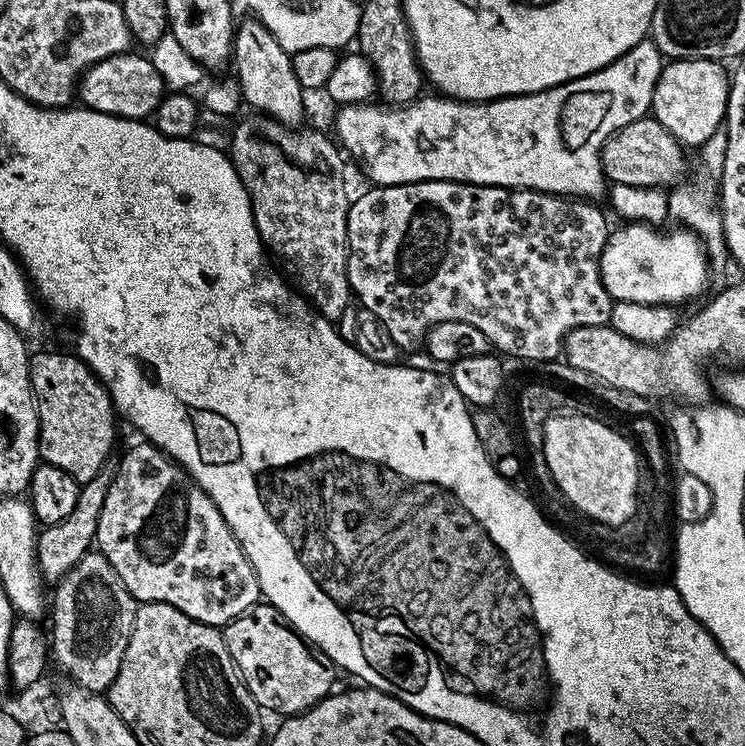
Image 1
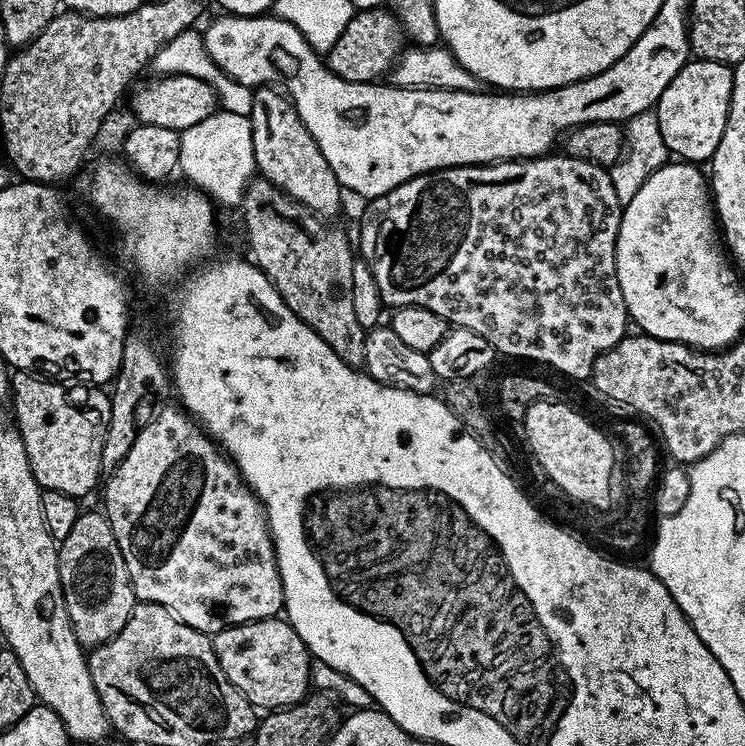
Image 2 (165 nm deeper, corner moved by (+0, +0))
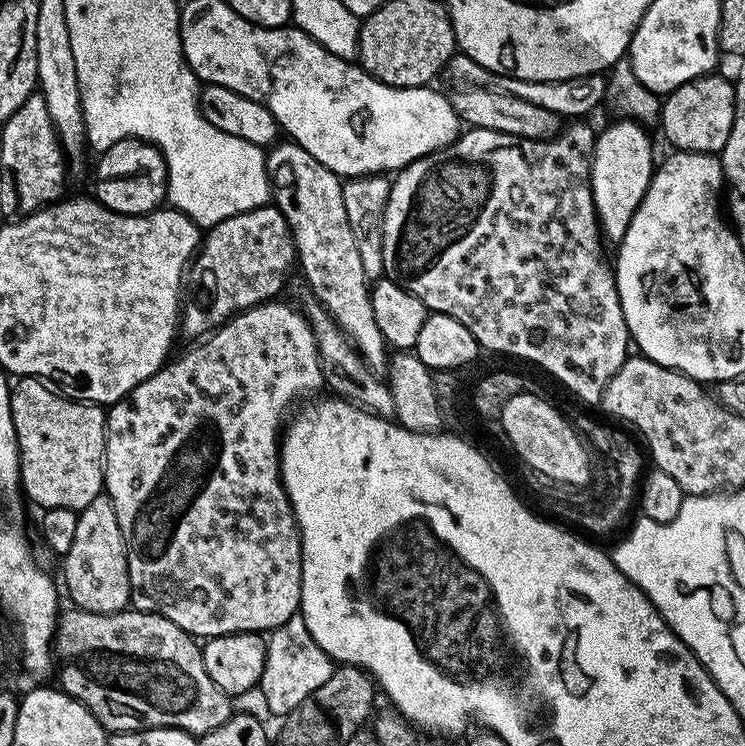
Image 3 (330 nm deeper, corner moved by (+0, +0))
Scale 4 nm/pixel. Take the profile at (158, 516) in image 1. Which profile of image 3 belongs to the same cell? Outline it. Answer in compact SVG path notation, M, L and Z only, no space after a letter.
M265 302L257 308L237 312L221 328L193 343L196 345L189 352L182 353L176 361L165 363L163 368L143 380L125 399L116 401L106 412L104 492L114 506L114 514L118 514L118 526L126 546L132 587L131 607L137 612L153 612L162 618L170 618L174 626L193 638L228 636L232 632L268 634L300 611L300 528L296 525L296 515L288 501L284 483L280 481L280 441L282 425L293 411L292 403L303 401L308 398L303 396L318 391L320 387L323 389L326 381L320 351L316 349L316 339L307 316L299 307L276 303L280 302Z

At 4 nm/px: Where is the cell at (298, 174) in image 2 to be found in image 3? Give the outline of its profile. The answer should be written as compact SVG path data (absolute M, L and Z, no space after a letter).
M277 142L271 145L267 149L266 159L270 200L290 226L296 243L298 268L299 271L300 268L304 271L304 280L312 287L311 295L330 313L334 323L347 334L348 340L359 352L365 364L373 372L383 373L387 369L390 352L382 338L382 330L378 330L378 322L374 322L372 293L363 274L361 255L358 254L353 231L347 222L341 177L335 176L329 168L322 166L322 162L314 158L314 154L302 150L302 146L291 142Z

